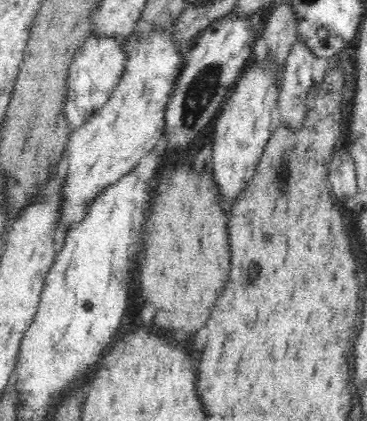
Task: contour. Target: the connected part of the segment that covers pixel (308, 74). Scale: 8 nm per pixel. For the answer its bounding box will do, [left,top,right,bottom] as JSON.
[278,39,316,129]

